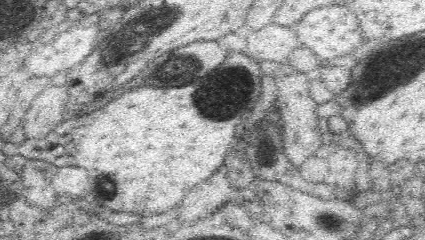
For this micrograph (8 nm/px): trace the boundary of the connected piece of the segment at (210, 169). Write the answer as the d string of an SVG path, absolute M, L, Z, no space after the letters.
M231 52L227 58L229 60L213 70L207 80L201 78L199 82L173 88L139 86L127 90L107 106L63 122L55 128L55 132L41 140L26 138L17 145L17 154L30 160L43 160L56 167L85 168L93 190L100 191L99 200L113 206L113 210L169 210L169 206L177 206L177 198L185 198L185 190L193 190L195 184L207 180L207 176L211 176L223 164L235 136L235 126L259 100L255 98L261 92L259 64L241 52Z

